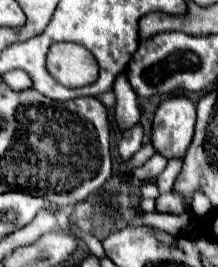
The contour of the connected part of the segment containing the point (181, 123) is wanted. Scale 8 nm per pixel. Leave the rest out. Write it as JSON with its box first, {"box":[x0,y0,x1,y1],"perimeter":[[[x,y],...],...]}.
{"box":[152,96,196,158],"perimeter":[[[172,96],[162,102],[154,114],[152,144],[156,152],[172,158],[184,156],[192,142],[196,124],[196,106],[186,96]]]}

